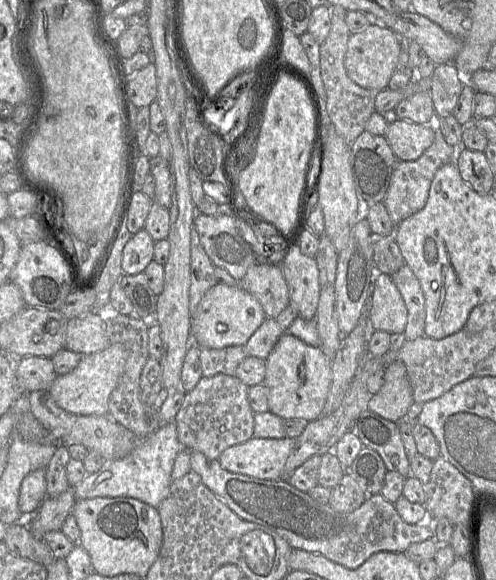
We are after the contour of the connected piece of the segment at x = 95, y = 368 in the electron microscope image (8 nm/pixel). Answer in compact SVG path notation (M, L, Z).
M121 343L111 344L106 349L82 355L79 364L69 373L57 375L48 391L56 404L68 413L75 415L108 414L109 397L123 373L127 350Z

